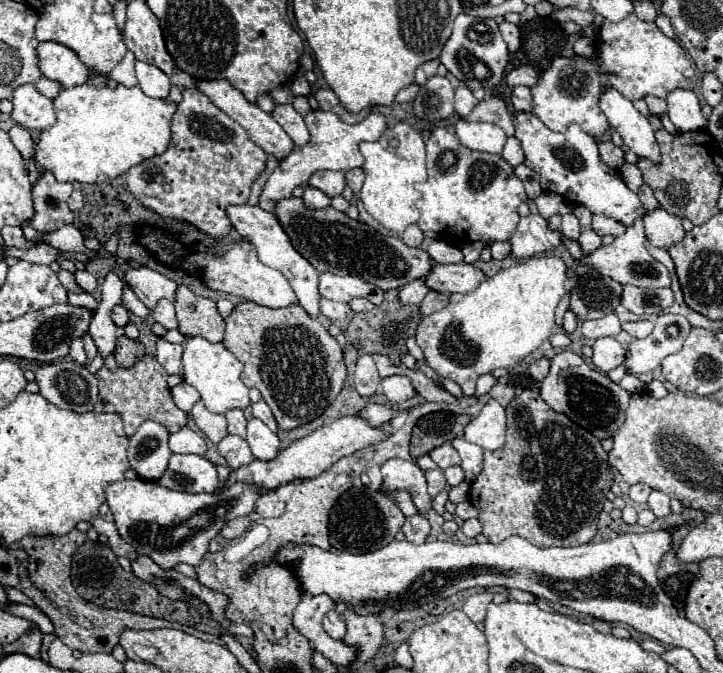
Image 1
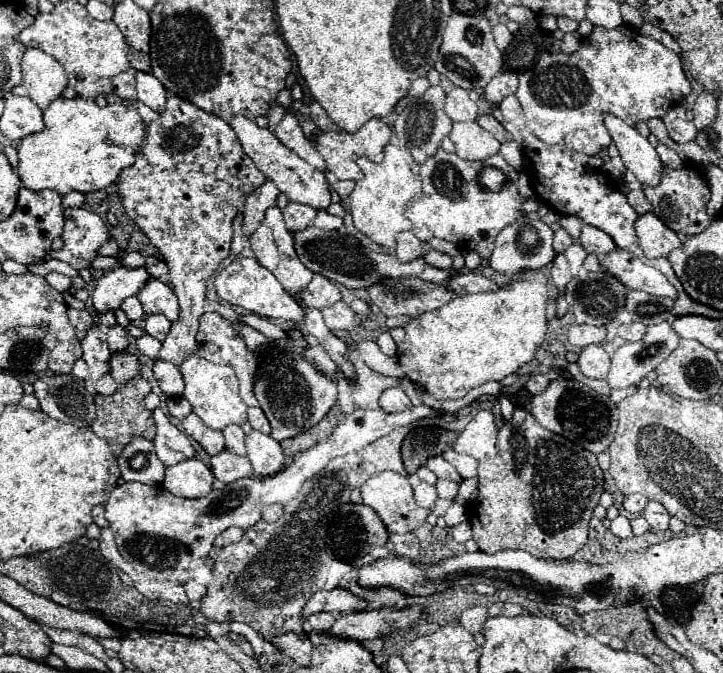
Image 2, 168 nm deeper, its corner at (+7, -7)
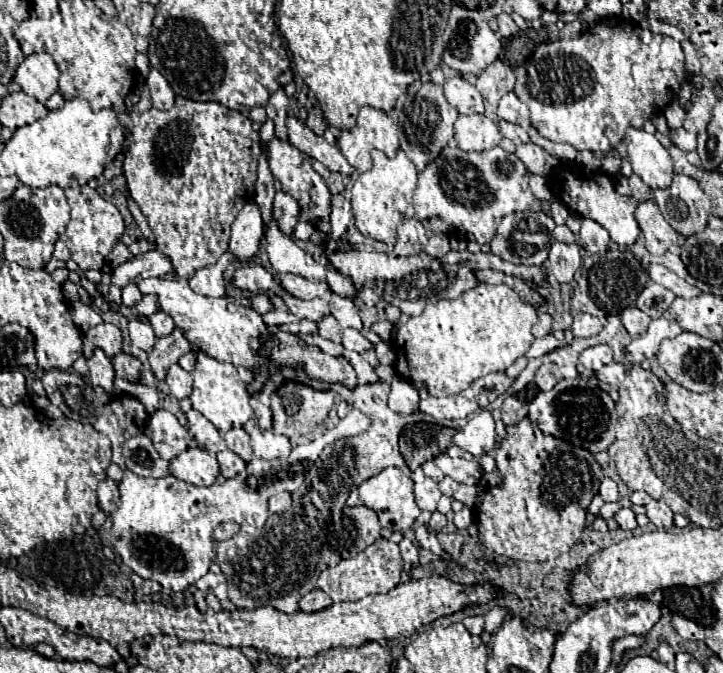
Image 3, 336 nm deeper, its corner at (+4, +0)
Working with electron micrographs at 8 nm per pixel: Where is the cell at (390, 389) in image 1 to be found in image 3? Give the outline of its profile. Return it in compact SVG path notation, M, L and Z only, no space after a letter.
M395 376L391 382L391 392L389 392L389 408L397 414L413 414L419 406L419 392L415 386L401 376Z

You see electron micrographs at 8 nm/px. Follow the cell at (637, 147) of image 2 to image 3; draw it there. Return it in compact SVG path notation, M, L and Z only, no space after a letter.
M629 126L623 142L627 146L627 158L633 166L633 174L637 174L653 190L667 188L671 184L673 160L655 134Z

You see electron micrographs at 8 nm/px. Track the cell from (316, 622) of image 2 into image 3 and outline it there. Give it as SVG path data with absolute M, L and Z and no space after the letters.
M313 590L313 592L309 592L307 596L303 596L303 598L299 600L299 608L301 608L303 612L307 612L307 614L325 610L325 608L329 608L331 604L333 604L333 600L331 600L325 592L321 592L321 590Z

